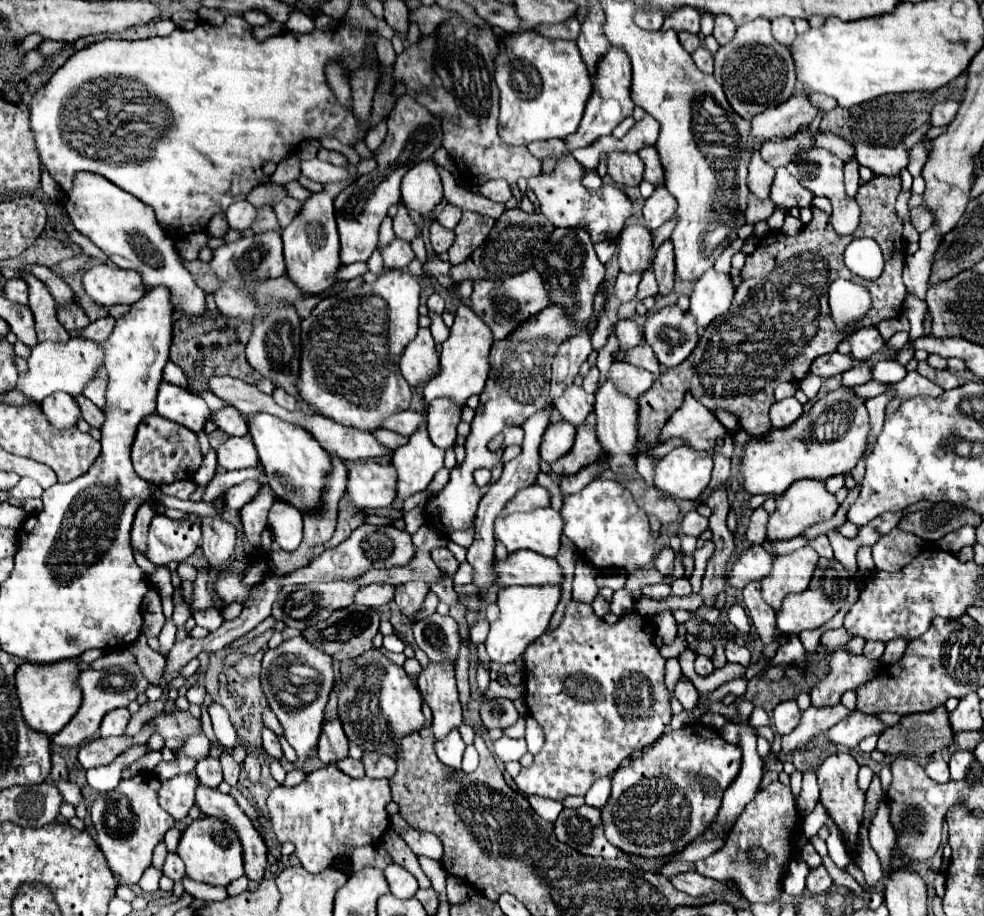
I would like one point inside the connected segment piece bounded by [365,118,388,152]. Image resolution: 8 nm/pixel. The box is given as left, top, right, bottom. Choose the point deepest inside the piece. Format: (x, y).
(375, 136)

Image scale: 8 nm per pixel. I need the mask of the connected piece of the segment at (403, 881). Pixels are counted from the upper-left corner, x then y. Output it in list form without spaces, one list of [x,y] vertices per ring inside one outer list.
[[[398,864],[386,866],[384,876],[386,876],[386,882],[390,886],[390,892],[394,896],[398,896],[398,898],[412,898],[416,894],[416,890],[418,890],[416,878]]]

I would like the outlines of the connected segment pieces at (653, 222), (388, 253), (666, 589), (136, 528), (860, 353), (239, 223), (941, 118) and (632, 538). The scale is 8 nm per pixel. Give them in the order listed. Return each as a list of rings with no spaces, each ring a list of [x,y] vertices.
[[[658,186],[654,194],[646,200],[642,212],[644,212],[646,228],[656,230],[676,212],[676,200],[674,196],[670,196],[670,192],[666,192],[664,186]]]
[[[392,240],[392,244],[378,248],[382,258],[384,258],[384,268],[392,270],[392,268],[406,268],[410,264],[410,260],[414,258],[414,252],[410,248],[408,242],[404,240]]]
[[[667,584],[647,585],[642,588],[642,594],[658,600],[667,599],[672,595],[671,587]]]
[[[144,502],[144,504],[138,508],[136,516],[134,516],[134,524],[132,524],[132,546],[134,546],[136,550],[140,550],[142,554],[146,552],[146,534],[148,534],[150,520],[152,520],[154,516],[156,516],[156,512],[154,512],[154,508],[152,508],[148,502]]]
[[[860,326],[858,330],[854,332],[848,332],[846,334],[846,340],[850,342],[850,348],[852,348],[852,356],[856,360],[866,360],[870,358],[874,352],[878,352],[884,344],[884,338],[880,336],[880,332],[876,328],[864,328]]]
[[[246,200],[234,202],[234,204],[226,210],[228,226],[234,228],[234,230],[246,230],[246,228],[250,228],[254,216],[256,216],[256,208],[254,208],[250,202],[246,202]]]
[[[946,100],[946,102],[936,104],[930,116],[932,126],[948,126],[954,120],[954,116],[958,114],[958,108],[960,108],[958,100]]]
[[[592,480],[582,492],[564,496],[560,516],[564,520],[562,534],[568,536],[580,556],[596,568],[624,568],[628,574],[634,574],[656,558],[658,544],[646,514],[614,480]]]

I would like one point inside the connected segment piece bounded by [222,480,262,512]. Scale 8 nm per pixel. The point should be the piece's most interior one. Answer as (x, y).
(237, 496)

